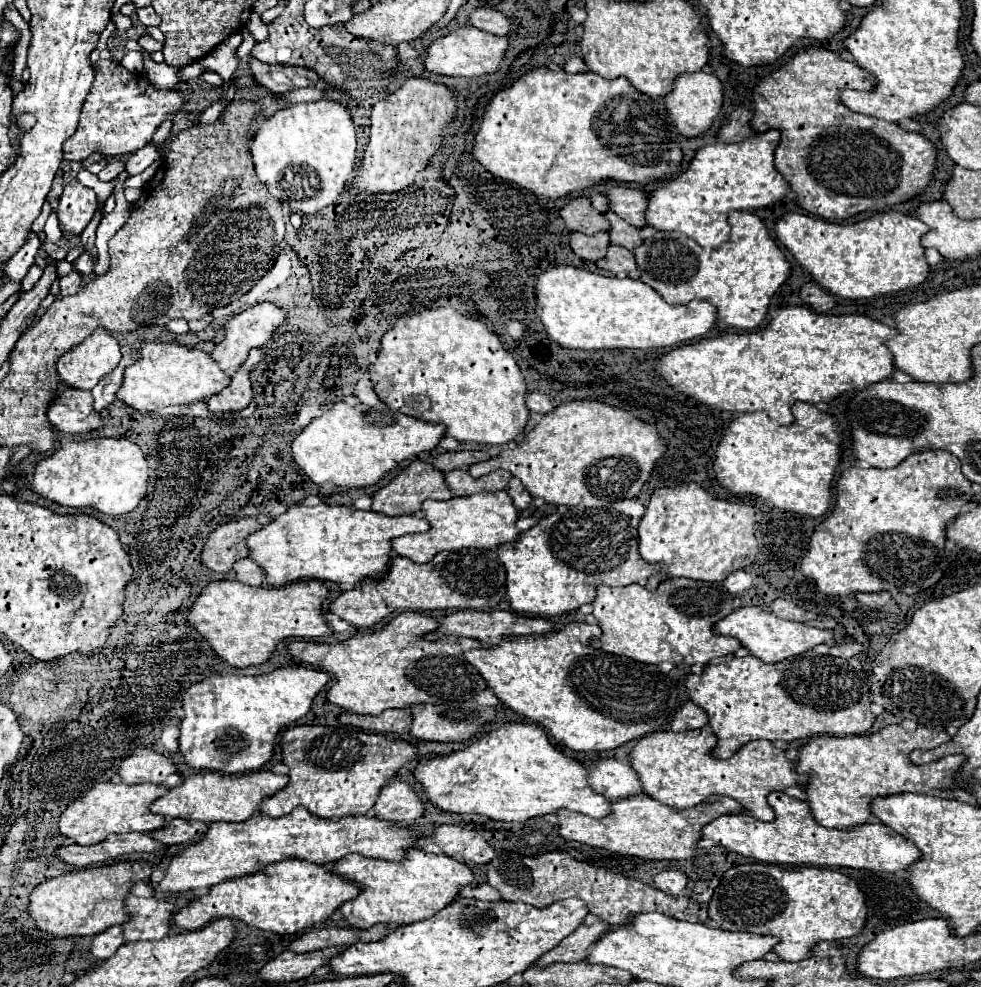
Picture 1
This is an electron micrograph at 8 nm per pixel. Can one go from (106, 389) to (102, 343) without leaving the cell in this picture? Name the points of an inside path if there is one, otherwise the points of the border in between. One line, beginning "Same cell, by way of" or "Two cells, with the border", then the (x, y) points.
Two cells, with the border (90, 390), (95, 387), (95, 384), (98, 384), (98, 381), (104, 375), (107, 375), (118, 366), (124, 351)

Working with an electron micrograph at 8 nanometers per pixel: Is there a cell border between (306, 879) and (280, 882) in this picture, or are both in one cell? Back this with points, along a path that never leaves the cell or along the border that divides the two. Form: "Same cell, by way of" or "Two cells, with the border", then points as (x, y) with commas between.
Same cell, by way of (295, 883)

